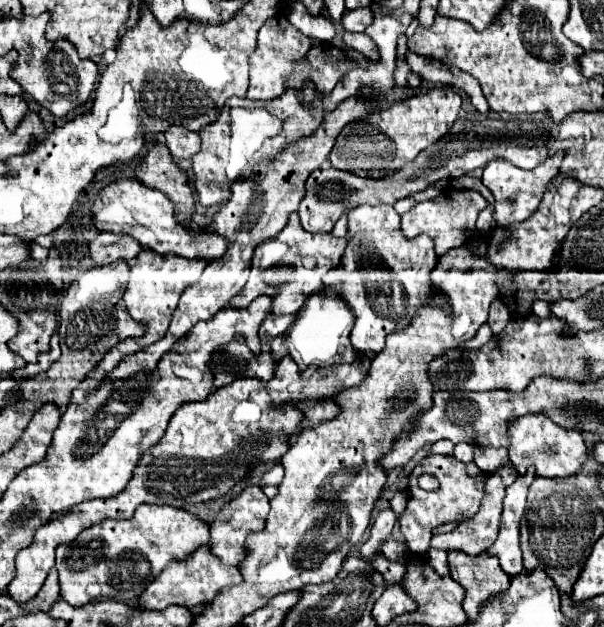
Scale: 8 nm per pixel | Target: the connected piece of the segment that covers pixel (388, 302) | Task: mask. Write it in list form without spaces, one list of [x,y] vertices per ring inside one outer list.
[[[360,205],[348,213],[346,251],[342,263],[328,273],[324,285],[336,289],[336,293],[352,307],[356,325],[352,329],[352,345],[358,351],[382,351],[384,339],[396,329],[404,329],[420,305],[444,305],[446,297],[434,297],[428,271],[438,263],[434,243],[428,235],[406,239],[400,231],[400,215],[392,205]]]

